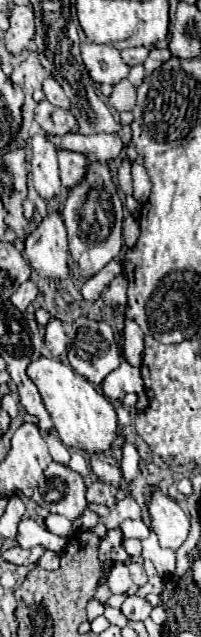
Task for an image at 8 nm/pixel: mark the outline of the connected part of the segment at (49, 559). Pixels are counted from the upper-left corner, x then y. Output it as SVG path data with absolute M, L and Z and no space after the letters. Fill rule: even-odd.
M47 550L37 564L39 564L41 568L45 568L45 570L57 570L57 568L59 568L59 554Z

